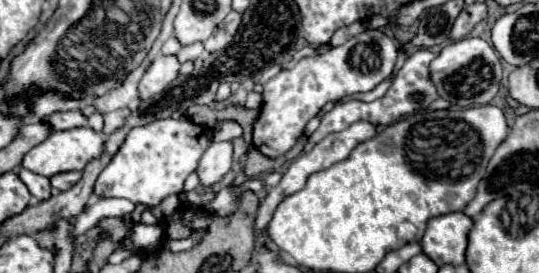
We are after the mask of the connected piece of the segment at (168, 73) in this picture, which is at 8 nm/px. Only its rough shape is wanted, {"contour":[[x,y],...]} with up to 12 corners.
{"contour":[[157,57],[139,83],[139,97],[161,93],[179,75],[177,57]]}

